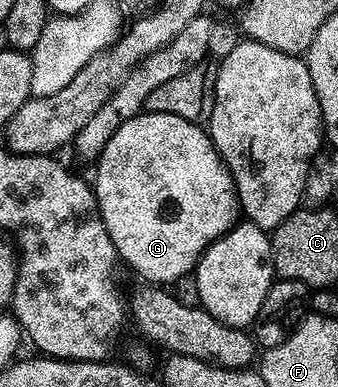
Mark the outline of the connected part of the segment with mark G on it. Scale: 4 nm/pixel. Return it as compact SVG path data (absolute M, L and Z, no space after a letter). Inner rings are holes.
M146 111L131 119L123 119L122 123L112 133L108 145L104 145L102 156L97 159L96 167L98 172L92 178L94 196L98 199L98 208L102 214L104 225L112 237L112 245L118 250L118 258L124 264L127 263L138 275L143 275L145 282L150 285L170 285L177 279L182 279L186 274L195 270L196 264L202 258L202 252L210 247L222 235L226 234L234 226L240 215L238 206L238 194L234 192L234 179L226 167L225 161L220 157L220 153L215 149L214 142L210 140L205 126L193 123L182 117L176 117L172 113L156 113Z

